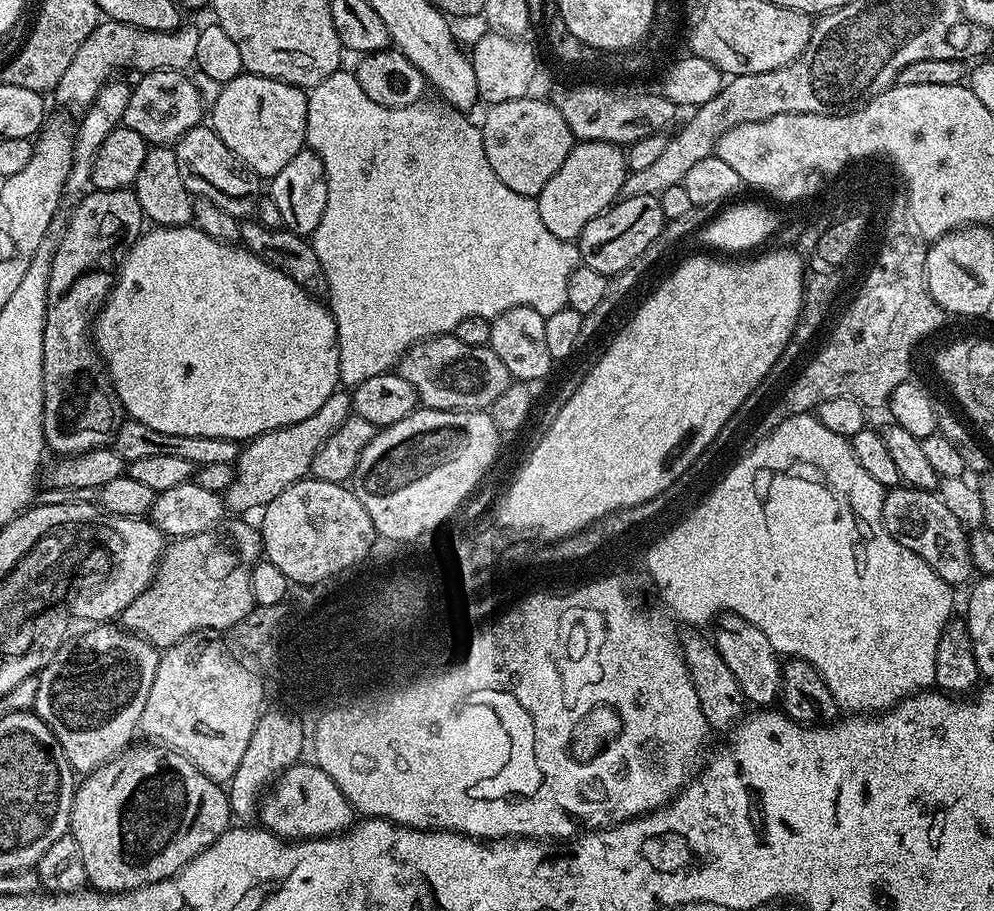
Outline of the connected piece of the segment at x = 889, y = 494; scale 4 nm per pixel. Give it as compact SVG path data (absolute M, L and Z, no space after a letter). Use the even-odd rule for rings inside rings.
M911 486L887 489L884 493L883 518L888 533L898 542L902 542L906 550L914 550L914 554L925 560L938 574L938 578L942 578L949 586L964 583L967 585L973 579L974 569L968 545L969 529L947 508L946 502L942 502L935 491L927 492Z

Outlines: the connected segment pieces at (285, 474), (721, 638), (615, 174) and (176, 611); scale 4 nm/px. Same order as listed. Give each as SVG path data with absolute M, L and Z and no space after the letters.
M337 390L318 406L313 416L302 418L302 422L294 422L285 428L270 430L266 434L254 437L241 447L240 454L234 465L235 476L233 482L226 489L226 504L233 513L248 514L251 508L263 509L269 504L286 486L305 479L312 471L314 454L318 454L320 447L346 422L346 418L353 415L352 398L347 391Z
M724 614L719 617L720 629L714 635L714 643L718 651L722 654L722 662L730 666L730 674L738 678L738 686L742 686L742 694L745 701L752 706L772 706L777 703L781 695L780 673L782 671L782 657L780 653L770 646L770 638L758 630L746 618Z
M601 140L573 143L570 154L566 154L566 162L558 166L558 174L554 174L535 197L546 230L550 230L554 238L579 241L586 222L598 218L598 214L616 203L629 171L628 158L621 145Z
M225 519L216 527L206 530L202 534L190 534L173 539L164 549L160 564L156 568L156 576L152 580L151 588L146 589L137 600L130 602L126 610L122 610L118 617L125 632L133 632L148 643L163 650L174 646L179 640L189 639L193 634L208 634L229 630L242 618L246 618L254 607L252 599L252 568L262 556L260 533L255 527L247 524L247 519Z

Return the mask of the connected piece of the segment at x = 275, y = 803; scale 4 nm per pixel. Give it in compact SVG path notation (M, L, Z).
M297 762L280 775L260 802L258 820L282 840L314 840L321 836L335 836L352 827L354 809L338 790L338 786L315 762Z

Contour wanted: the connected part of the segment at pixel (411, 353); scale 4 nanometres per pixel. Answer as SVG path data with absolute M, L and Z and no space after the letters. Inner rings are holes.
M455 334L432 336L429 340L419 340L413 344L400 358L398 375L406 378L410 386L414 386L417 401L425 408L437 408L443 412L474 412L491 409L494 398L502 394L510 383L506 366L502 366L502 358L494 354L487 346L466 346L466 342L458 342Z

